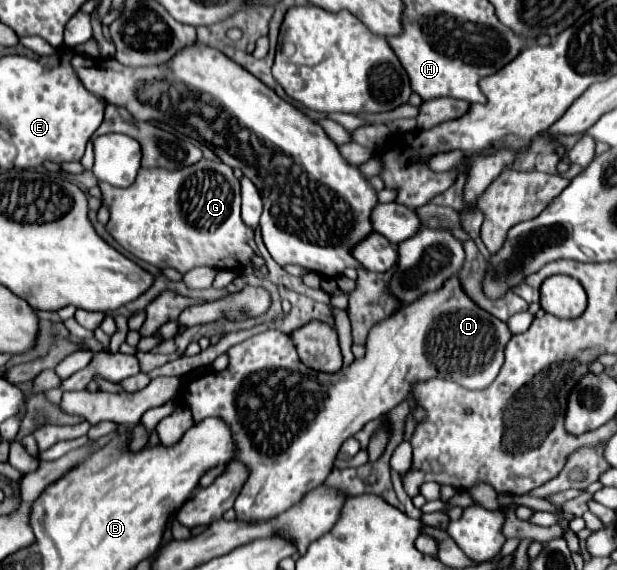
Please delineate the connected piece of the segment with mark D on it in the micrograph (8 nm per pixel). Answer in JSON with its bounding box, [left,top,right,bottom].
[183,273,511,523]

